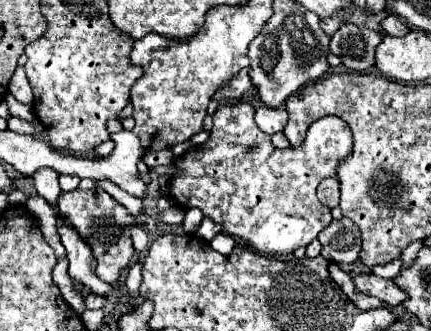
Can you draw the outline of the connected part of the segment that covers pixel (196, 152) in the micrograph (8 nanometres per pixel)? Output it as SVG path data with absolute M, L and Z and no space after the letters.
M240 102L236 106L220 106L214 112L214 126L210 138L204 144L192 146L190 152L176 158L176 166L182 170L180 176L170 178L170 196L184 208L196 206L216 224L224 228L226 234L246 244L250 250L264 256L284 256L292 254L300 246L308 246L322 228L332 220L330 208L324 206L316 196L316 186L336 174L342 160L352 154L354 138L350 126L338 116L324 116L316 120L306 134L300 148L278 150L272 146L270 136L258 130L254 124L254 106Z

